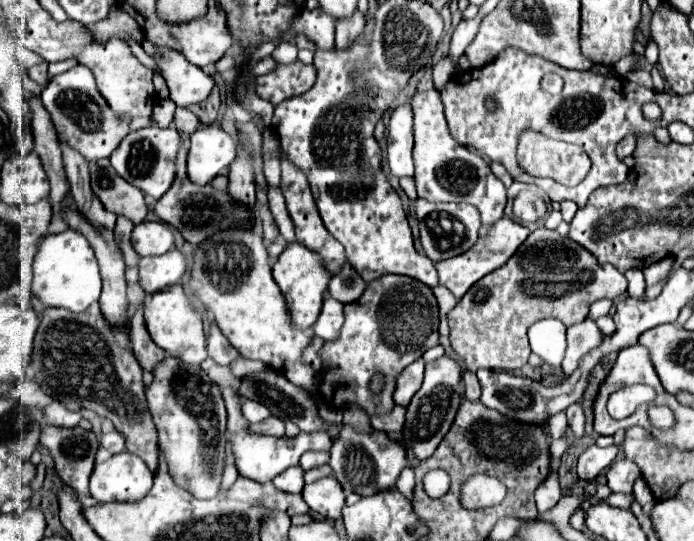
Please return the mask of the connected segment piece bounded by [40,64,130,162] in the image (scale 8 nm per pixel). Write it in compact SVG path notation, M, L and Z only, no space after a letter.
M82 64L54 76L40 98L44 108L50 112L52 122L60 132L60 138L64 138L90 162L96 162L98 158L108 158L130 132L130 116L116 116L112 108L108 108L108 102L100 96L96 88L90 68Z

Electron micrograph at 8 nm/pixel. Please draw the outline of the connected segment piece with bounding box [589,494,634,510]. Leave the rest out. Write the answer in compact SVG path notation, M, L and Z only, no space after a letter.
M612 494L608 500L600 500L597 496L590 496L589 499L597 500L597 502L608 502L608 504L614 504L614 506L618 506L618 508L630 508L632 506L632 502L634 502L634 494Z

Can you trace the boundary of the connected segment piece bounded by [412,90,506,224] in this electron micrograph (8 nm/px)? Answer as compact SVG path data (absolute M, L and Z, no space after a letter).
M422 92L422 98L412 100L414 112L414 164L416 164L416 186L418 196L428 202L468 202L476 206L482 214L484 224L494 224L502 218L506 206L506 188L492 174L490 166L470 152L468 148L456 144L448 132L448 124L442 112L440 92Z

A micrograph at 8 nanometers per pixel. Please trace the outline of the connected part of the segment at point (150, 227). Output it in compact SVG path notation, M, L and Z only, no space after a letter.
M142 222L134 226L132 246L140 256L158 256L174 246L172 228L166 222Z

